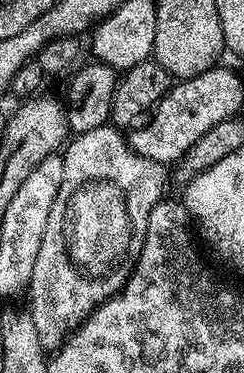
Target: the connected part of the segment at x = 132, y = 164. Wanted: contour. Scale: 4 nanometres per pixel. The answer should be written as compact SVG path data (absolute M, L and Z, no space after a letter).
M111 123L102 127L94 127L94 131L75 134L67 142L63 153L64 178L62 179L62 187L58 187L58 195L54 199L54 207L50 207L50 219L46 223L46 235L42 235L42 248L38 250L38 259L34 259L34 271L32 272L32 279L29 282L28 288L30 294L32 293L30 312L34 319L34 327L38 330L38 339L42 339L44 348L48 351L59 349L63 345L65 337L77 325L80 325L85 318L91 315L103 301L110 300L128 281L129 275L135 271L138 259L142 255L142 247L146 239L146 223L150 223L150 211L154 211L154 207L159 205L165 196L164 181L166 185L165 166L159 165L156 161L150 161L133 152L126 140L125 134Z

